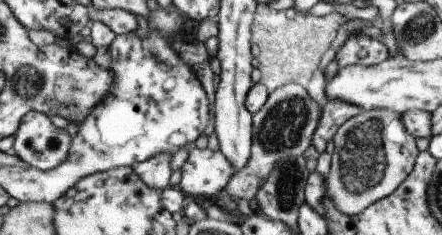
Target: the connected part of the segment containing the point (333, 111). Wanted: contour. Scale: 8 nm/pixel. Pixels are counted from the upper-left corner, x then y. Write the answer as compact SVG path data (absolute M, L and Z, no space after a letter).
M328 99L322 107L318 124L312 133L311 145L320 154L325 149L325 144L332 139L337 128L351 116L357 115L362 109L341 101Z

